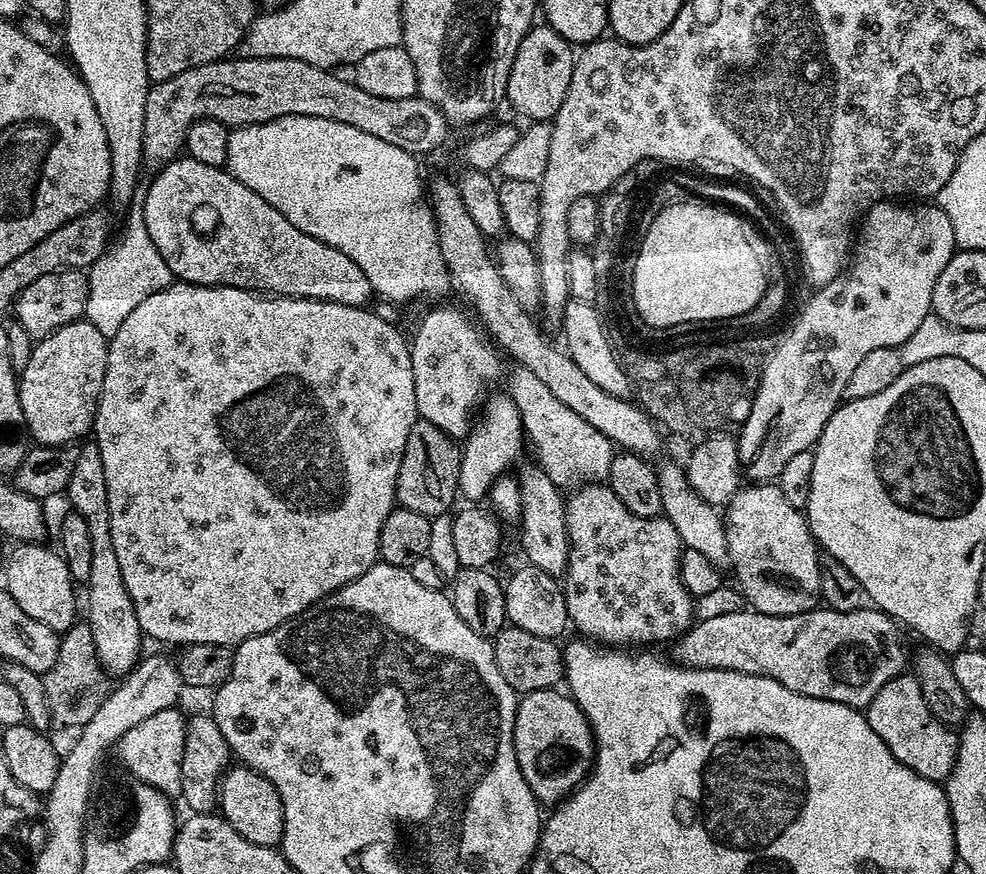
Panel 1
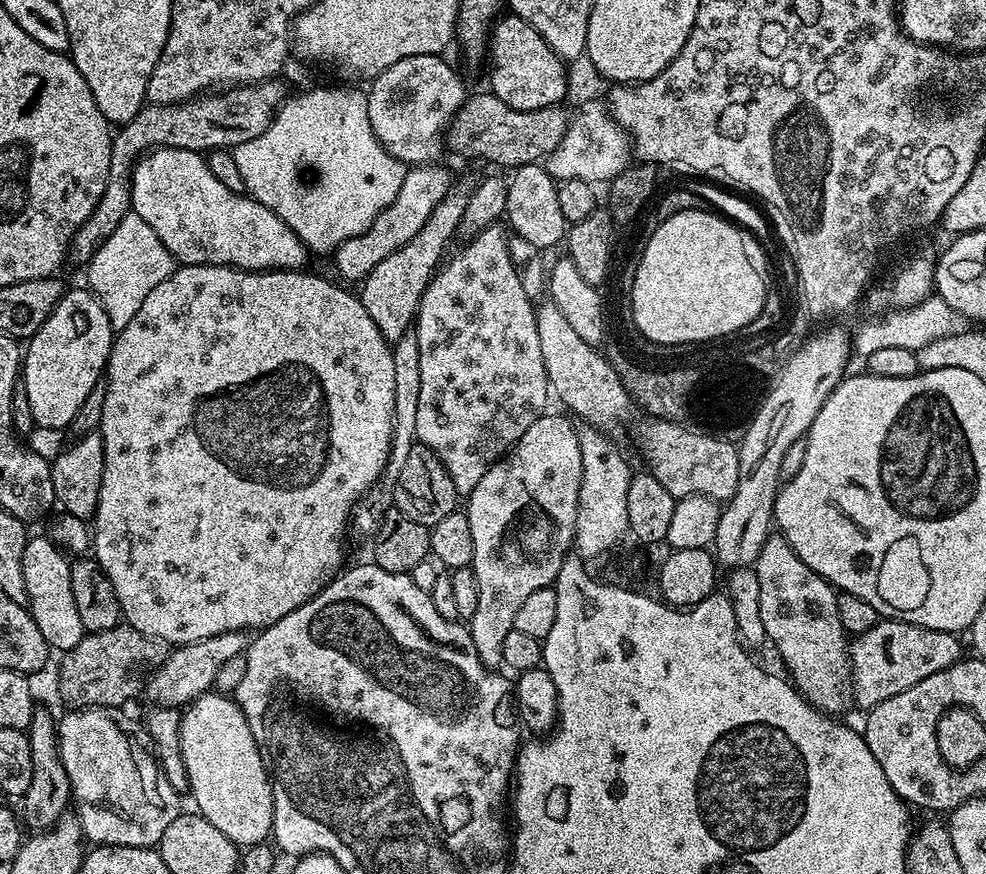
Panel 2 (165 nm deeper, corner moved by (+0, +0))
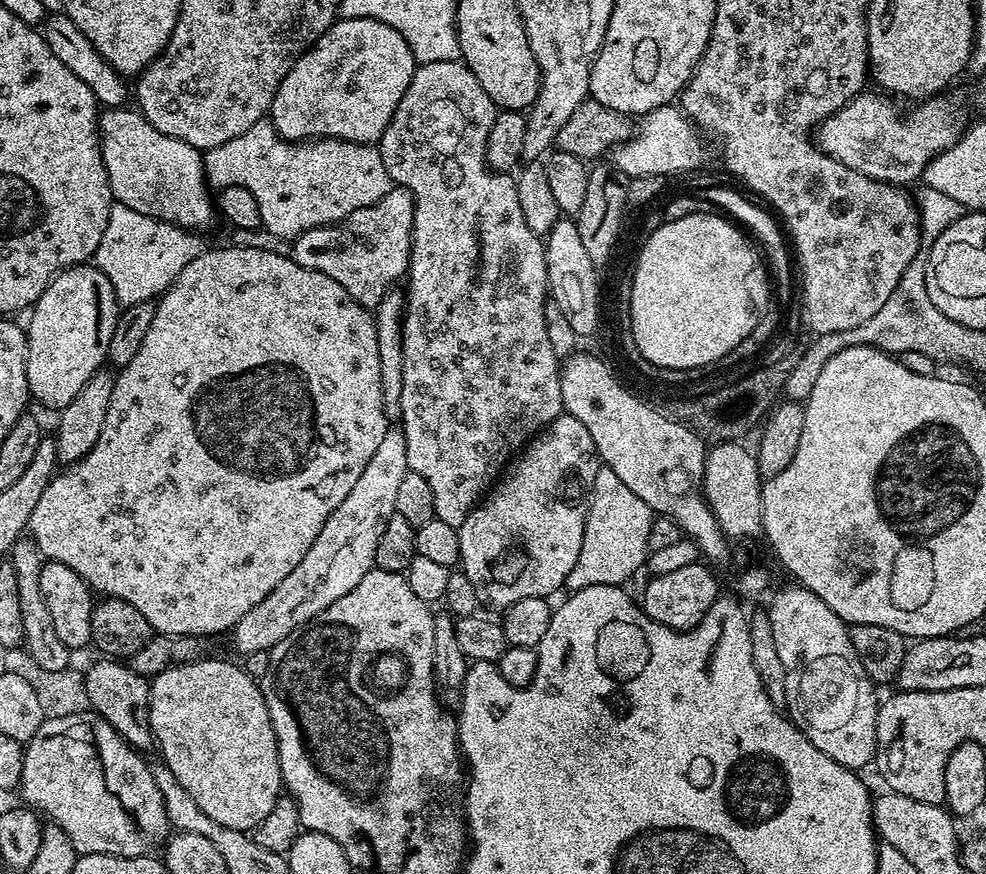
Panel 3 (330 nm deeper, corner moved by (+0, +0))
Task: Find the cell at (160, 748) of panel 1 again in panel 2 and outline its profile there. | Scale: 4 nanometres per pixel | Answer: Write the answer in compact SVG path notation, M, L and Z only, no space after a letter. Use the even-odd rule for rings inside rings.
M78 708L65 713L59 717L56 737L72 795L75 803L100 808L96 816L79 817L80 831L96 846L117 844L155 849L166 826L182 811L181 793L166 782L155 755L140 745L131 722L124 720L120 708ZM104 808L120 820L124 832L108 832L108 812Z

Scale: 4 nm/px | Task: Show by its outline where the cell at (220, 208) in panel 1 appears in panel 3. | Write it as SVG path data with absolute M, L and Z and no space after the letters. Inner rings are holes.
M131 107L110 108L100 114L100 149L106 166L106 174L110 182L110 190L115 203L124 204L130 210L138 210L138 214L173 224L175 228L191 230L204 228L214 216L214 200L208 191L204 175L204 157L201 149L190 146L178 138L170 138L162 134L162 130L154 130L150 122L141 116L139 111Z

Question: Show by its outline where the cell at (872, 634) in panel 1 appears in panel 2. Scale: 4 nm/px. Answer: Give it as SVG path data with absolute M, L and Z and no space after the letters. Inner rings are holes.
M882 618L870 630L855 637L850 644L850 663L852 666L852 699L855 707L871 710L878 702L910 690L922 678L946 670L946 666L961 659L962 645L959 635L920 628L916 624L907 624L905 620Z

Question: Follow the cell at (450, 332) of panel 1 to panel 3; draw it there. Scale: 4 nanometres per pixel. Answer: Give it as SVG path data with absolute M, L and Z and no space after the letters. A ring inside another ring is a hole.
M430 62L419 65L406 90L402 102L390 118L390 126L378 142L382 162L390 174L393 185L410 190L414 202L412 215L412 259L408 261L406 281L406 303L402 338L403 383L401 408L402 416L398 423L404 429L406 438L406 462L408 470L422 474L430 485L430 494L434 494L435 519L446 522L446 526L459 529L462 522L480 503L482 497L493 487L494 481L505 471L506 465L527 445L537 432L547 428L550 421L564 412L562 402L562 382L560 381L561 361L550 346L550 334L546 334L546 314L544 305L549 299L548 267L544 253L544 240L530 226L526 226L526 217L522 215L522 206L518 203L518 190L515 179L506 172L493 172L486 162L486 138L490 138L490 126L494 126L497 114L496 103L482 90L482 82L462 62Z

